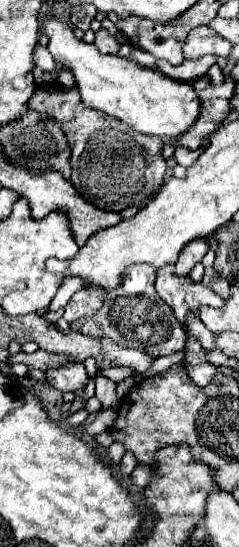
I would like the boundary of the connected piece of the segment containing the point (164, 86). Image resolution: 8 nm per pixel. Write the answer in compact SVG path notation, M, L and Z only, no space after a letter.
M50 16L44 20L42 24L44 34L50 38L48 50L54 56L56 62L62 64L62 68L72 70L76 84L80 86L80 96L84 96L84 104L114 116L122 122L126 122L128 126L132 126L136 132L140 134L148 134L148 136L158 136L162 140L174 140L178 136L182 136L184 132L190 130L190 126L198 120L200 116L200 98L194 92L192 82L180 82L180 80L172 80L164 74L160 74L158 70L150 70L150 68L142 68L136 62L128 60L128 58L120 58L120 56L104 56L96 50L94 44L86 44L82 40L76 40L70 26L66 22L62 22L56 16Z

